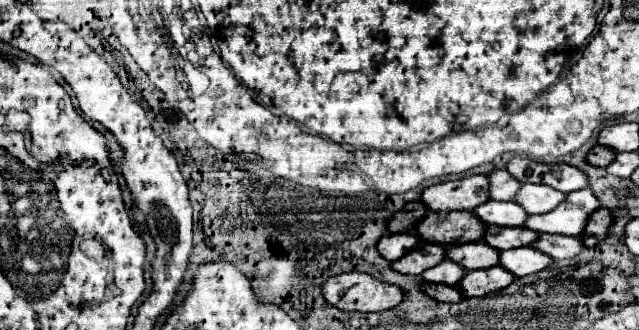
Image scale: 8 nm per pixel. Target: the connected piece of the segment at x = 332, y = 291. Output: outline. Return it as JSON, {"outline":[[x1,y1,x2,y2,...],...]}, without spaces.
{"outline":[[342,273,326,281,322,287,328,303,344,311,384,311,394,309,404,301,404,291,398,285,378,281,368,273]]}

